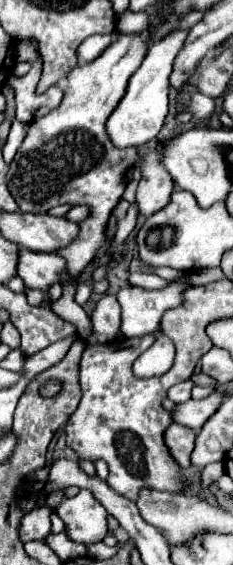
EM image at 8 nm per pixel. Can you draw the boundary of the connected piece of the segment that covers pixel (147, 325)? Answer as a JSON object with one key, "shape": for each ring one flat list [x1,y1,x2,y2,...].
{"shape":[[182,276,160,290,124,286,116,298,122,306,122,332,126,338,154,334,162,336,160,320,166,310,184,304,184,292,190,288,188,276]]}

